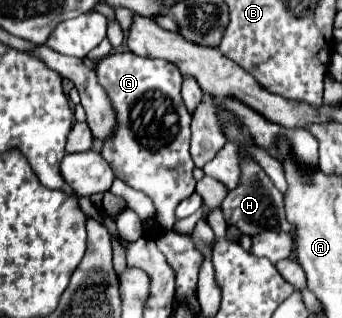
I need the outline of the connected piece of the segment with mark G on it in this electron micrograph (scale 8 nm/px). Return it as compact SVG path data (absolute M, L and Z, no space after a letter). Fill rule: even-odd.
M113 52L105 56L97 66L97 80L105 88L111 106L115 110L115 128L111 136L105 140L101 148L103 160L111 166L113 174L121 178L135 190L145 192L155 202L155 220L165 228L171 230L175 224L175 208L181 200L189 198L195 192L195 178L193 178L193 160L189 156L189 138L191 138L191 114L187 112L183 98L181 98L181 72L175 64L167 60L147 60L133 52Z

